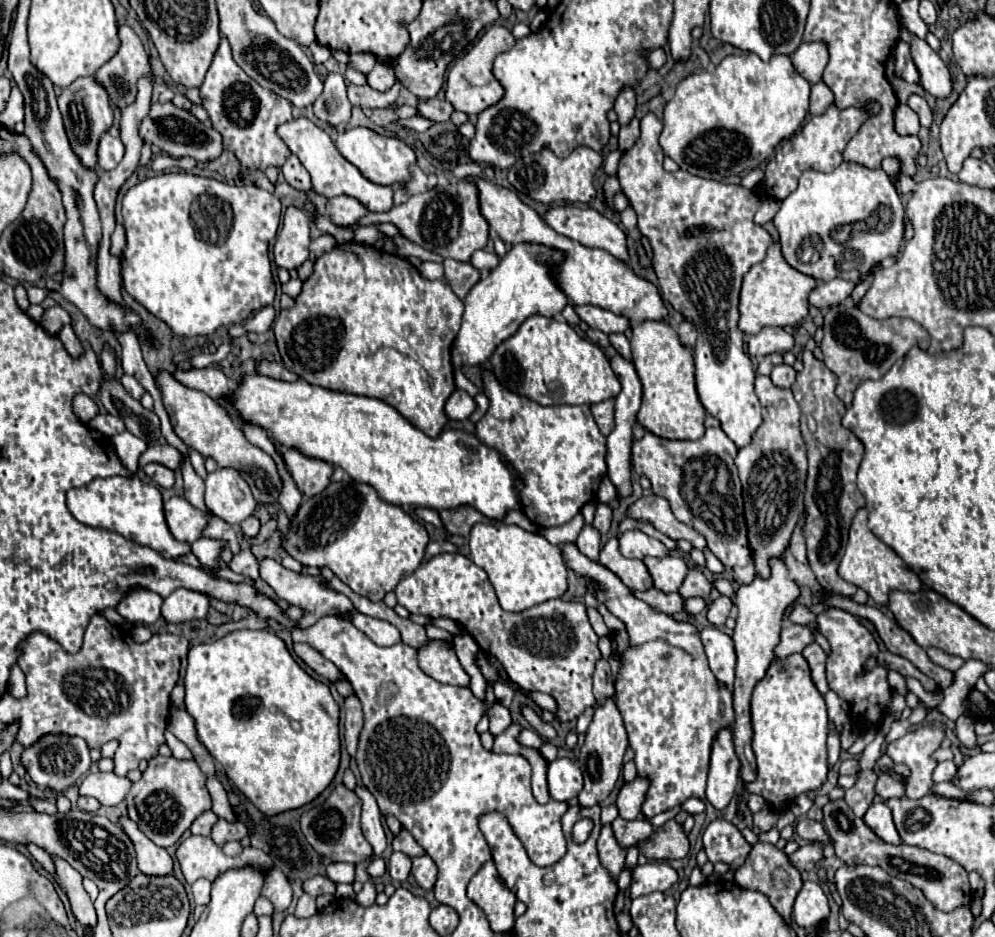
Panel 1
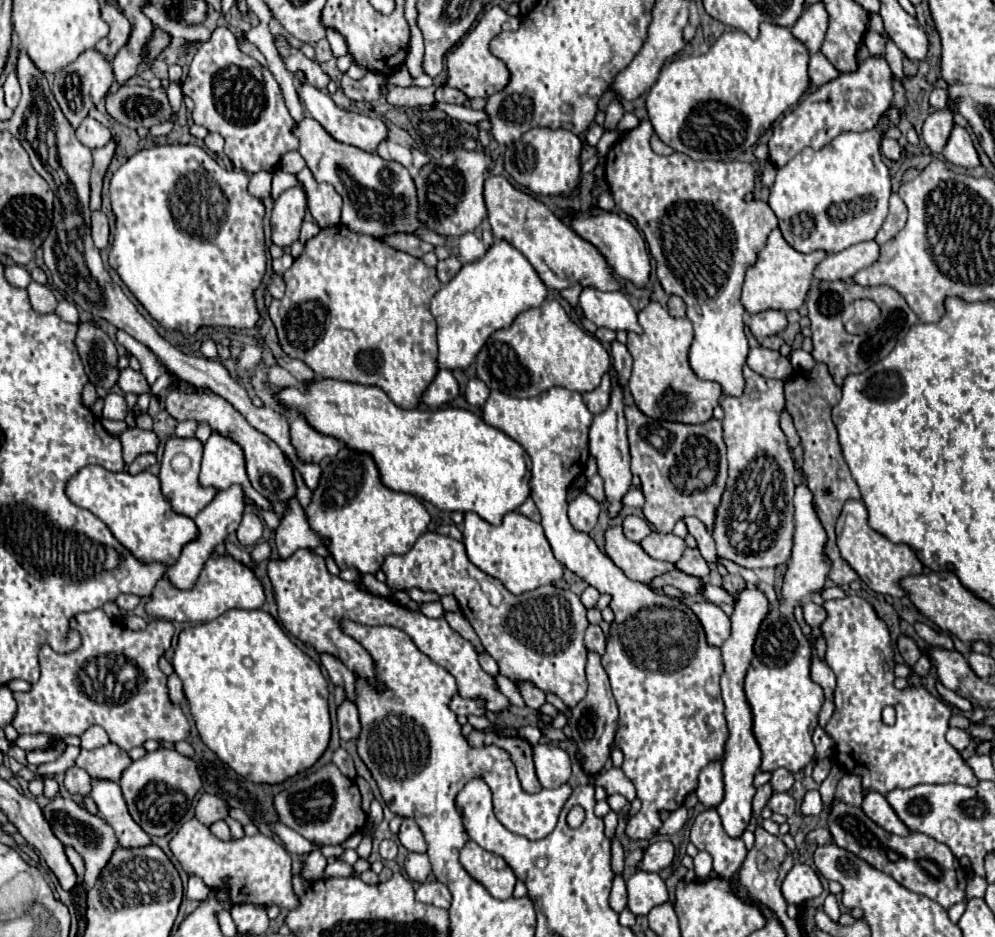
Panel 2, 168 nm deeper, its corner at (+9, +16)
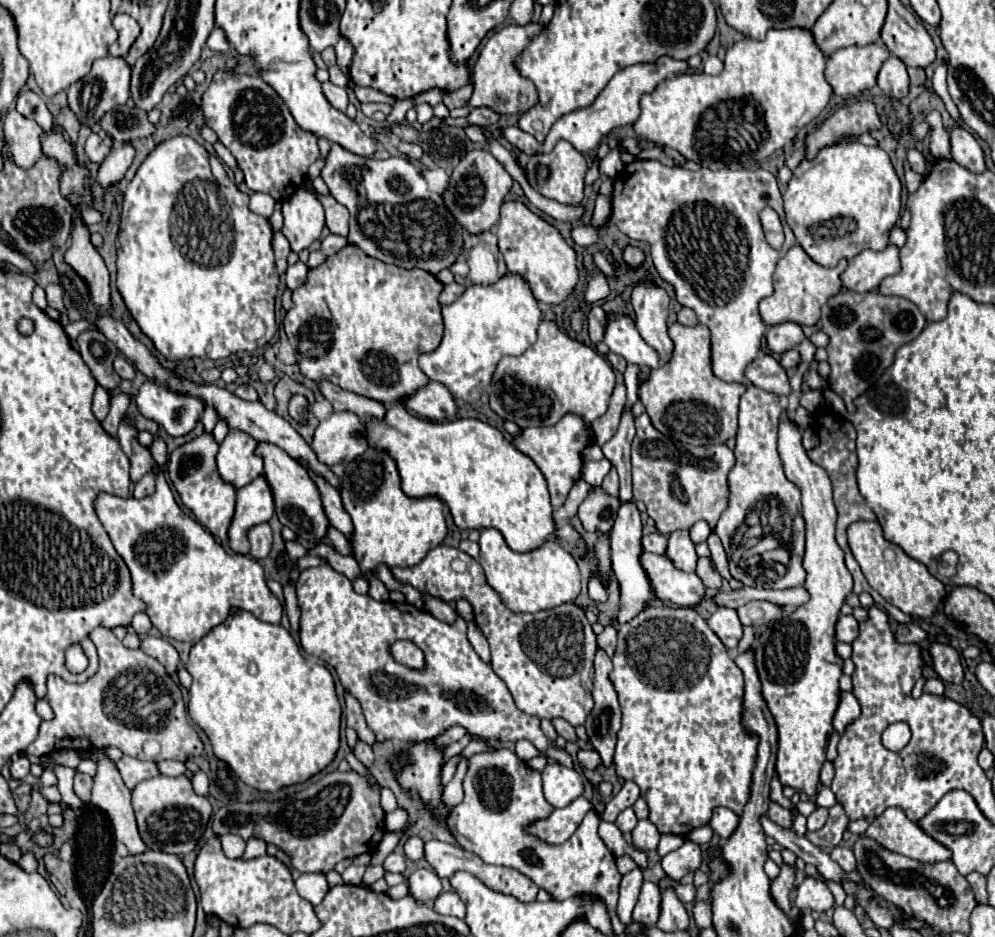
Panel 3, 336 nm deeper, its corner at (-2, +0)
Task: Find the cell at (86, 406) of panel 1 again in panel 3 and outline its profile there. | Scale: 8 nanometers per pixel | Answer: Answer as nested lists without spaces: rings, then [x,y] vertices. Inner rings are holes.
[[[97,386],[95,390],[95,398],[93,398],[93,414],[97,420],[105,420],[109,412],[109,392],[101,386]]]

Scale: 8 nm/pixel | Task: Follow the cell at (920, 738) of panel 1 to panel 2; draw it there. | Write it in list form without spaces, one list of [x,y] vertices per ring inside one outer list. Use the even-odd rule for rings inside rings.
[[[846,596],[842,600],[828,600],[824,602],[824,608],[828,612],[828,618],[822,624],[824,638],[828,644],[826,650],[826,664],[832,668],[836,674],[838,686],[834,692],[834,714],[824,726],[826,734],[834,740],[836,744],[836,762],[846,768],[848,774],[854,774],[860,778],[862,788],[870,792],[878,792],[886,796],[890,790],[896,788],[912,788],[918,784],[946,784],[946,782],[956,782],[956,784],[966,784],[966,786],[976,786],[978,778],[974,776],[972,768],[964,762],[962,754],[946,742],[946,730],[948,722],[952,718],[952,706],[946,704],[944,700],[932,696],[926,688],[922,686],[912,686],[908,690],[898,690],[894,686],[894,648],[890,640],[888,626],[884,624],[882,618],[878,618],[876,610],[872,604],[860,596]],[[884,706],[894,706],[896,708],[896,724],[886,726],[880,720],[880,712]]]

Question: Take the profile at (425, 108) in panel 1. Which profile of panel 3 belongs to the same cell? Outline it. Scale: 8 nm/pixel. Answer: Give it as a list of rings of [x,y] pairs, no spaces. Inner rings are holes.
[[[471,108],[469,116],[467,116],[469,124],[477,124],[481,128],[495,126],[497,120],[499,120],[499,114],[495,114],[491,108]]]

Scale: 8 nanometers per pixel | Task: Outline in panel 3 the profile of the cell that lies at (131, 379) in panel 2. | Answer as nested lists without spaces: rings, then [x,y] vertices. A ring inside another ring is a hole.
[[[151,380],[139,388],[135,402],[139,412],[163,426],[169,436],[185,436],[191,432],[205,408],[199,398],[171,392]]]

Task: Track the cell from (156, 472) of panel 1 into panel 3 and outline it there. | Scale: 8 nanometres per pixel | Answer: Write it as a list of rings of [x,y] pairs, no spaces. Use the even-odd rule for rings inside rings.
[[[149,472],[149,474],[145,474],[145,476],[135,484],[133,496],[135,496],[135,498],[145,498],[145,496],[149,496],[149,494],[153,494],[153,492],[155,492],[155,474]]]

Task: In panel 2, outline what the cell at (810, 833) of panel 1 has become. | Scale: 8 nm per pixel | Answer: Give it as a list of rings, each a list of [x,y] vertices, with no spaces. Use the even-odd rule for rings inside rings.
[[[784,792],[784,794],[772,794],[772,798],[768,800],[766,806],[772,812],[784,814],[784,816],[792,816],[796,812],[796,802],[794,802],[794,798],[788,792]]]

